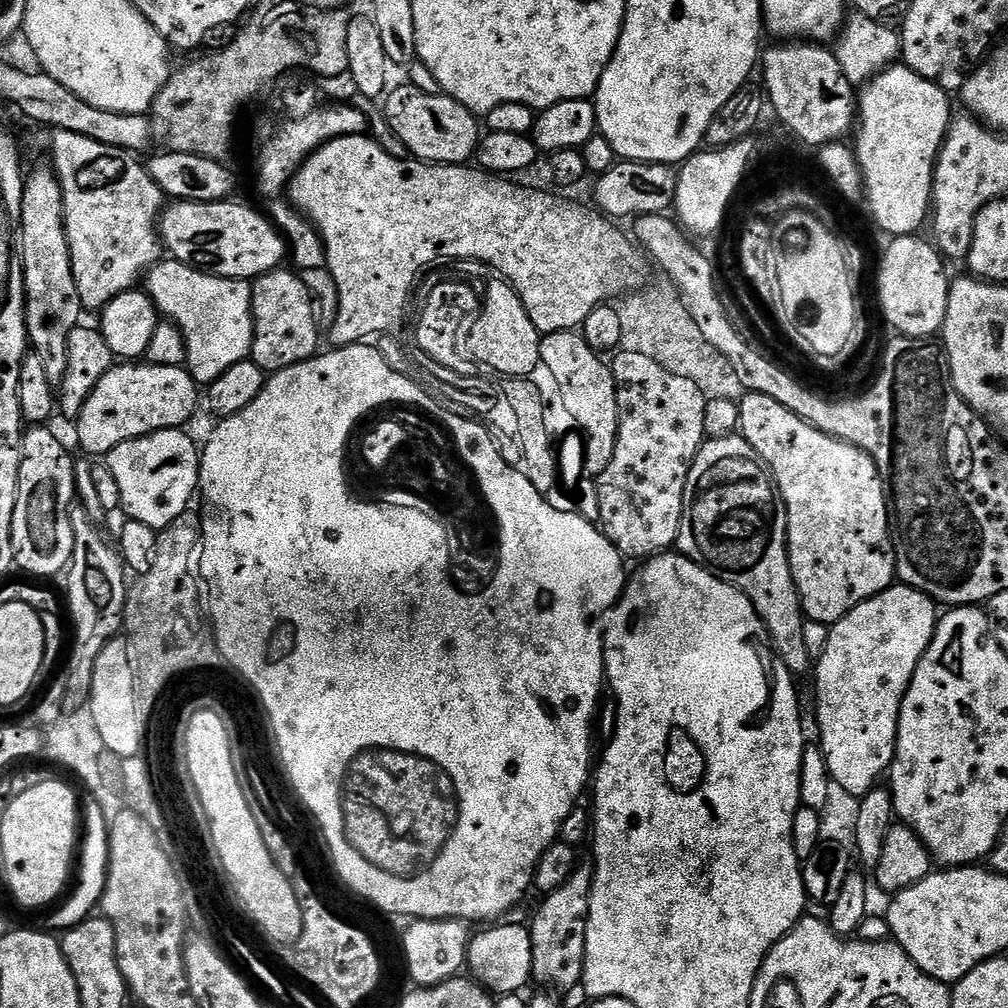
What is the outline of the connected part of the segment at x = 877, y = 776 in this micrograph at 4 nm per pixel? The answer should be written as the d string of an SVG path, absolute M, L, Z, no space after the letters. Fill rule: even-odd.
M903 582L863 600L828 629L826 646L815 661L816 724L820 727L819 751L823 753L831 783L859 798L885 779L896 759L896 735L900 729L900 707L914 678L918 662L926 654L936 633L938 605L924 592Z

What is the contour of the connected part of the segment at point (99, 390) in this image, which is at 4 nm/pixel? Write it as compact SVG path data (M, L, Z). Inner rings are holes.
M120 362L98 382L86 398L80 416L74 422L76 440L92 458L107 457L122 442L163 428L185 427L184 423L196 412L198 385L187 367L162 366L147 362Z

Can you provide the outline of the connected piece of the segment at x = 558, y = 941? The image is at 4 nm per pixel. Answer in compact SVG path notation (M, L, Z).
M578 866L574 874L558 890L547 893L530 923L533 944L533 981L545 984L545 989L572 988L584 978L586 954L586 922L592 893L592 868Z

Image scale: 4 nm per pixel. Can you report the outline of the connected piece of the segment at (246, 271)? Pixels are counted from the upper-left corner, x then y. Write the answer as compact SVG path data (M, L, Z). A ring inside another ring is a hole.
M172 202L161 211L158 221L158 231L167 255L174 260L181 260L184 264L190 265L192 268L198 268L201 272L208 272L211 276L221 276L222 278L230 278L231 280L255 281L257 276L265 276L267 272L277 271L281 267L280 264L286 260L286 245L284 237L276 231L275 224L267 215L259 216L252 208L247 208L244 204L232 204L233 202L217 202L214 204L194 204L191 202Z

